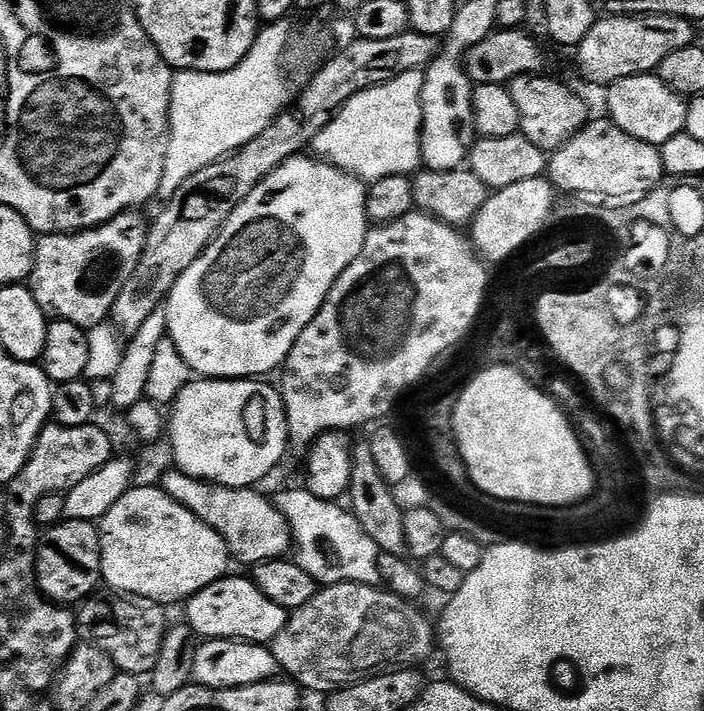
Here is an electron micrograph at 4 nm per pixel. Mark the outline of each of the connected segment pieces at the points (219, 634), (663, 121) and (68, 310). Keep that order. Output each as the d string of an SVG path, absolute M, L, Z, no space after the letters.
M225 575L222 580L215 580L210 586L206 586L201 592L195 592L186 601L188 617L186 623L197 637L210 640L243 640L245 644L267 645L276 639L276 635L288 624L289 609L278 606L278 602L270 602L262 590L252 583L251 579L240 576Z
M655 74L627 76L607 85L608 112L612 123L618 125L626 134L647 144L661 145L670 142L684 131L688 105L677 92L671 92Z
M129 210L97 228L85 228L83 232L44 234L37 239L36 254L32 257L30 287L33 298L45 316L65 320L85 330L103 325L111 317L114 298L118 298L126 278L130 278L148 237L149 225L146 220L144 224L140 214L139 211Z

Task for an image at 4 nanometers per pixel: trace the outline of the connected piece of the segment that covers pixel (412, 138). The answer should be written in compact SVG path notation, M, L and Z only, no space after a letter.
M423 71L407 72L377 88L354 94L318 133L310 145L311 151L361 182L415 173L422 164L420 91L423 85Z

